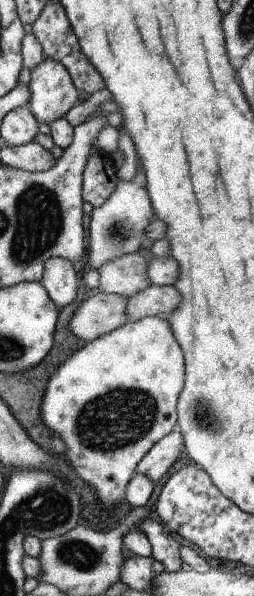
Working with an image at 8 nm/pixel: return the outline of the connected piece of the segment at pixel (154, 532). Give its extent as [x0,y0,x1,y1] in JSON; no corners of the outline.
[136,519,182,571]

